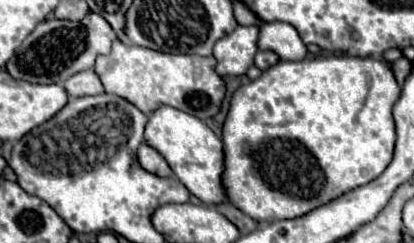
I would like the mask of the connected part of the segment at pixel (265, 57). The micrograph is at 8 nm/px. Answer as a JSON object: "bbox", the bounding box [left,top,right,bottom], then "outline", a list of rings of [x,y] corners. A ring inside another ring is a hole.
{"bbox":[255,50,279,70],"outline":[[[261,50],[257,56],[255,56],[255,66],[261,68],[261,70],[267,70],[271,66],[275,66],[279,62],[279,56],[275,52],[269,52],[269,50]]]}

